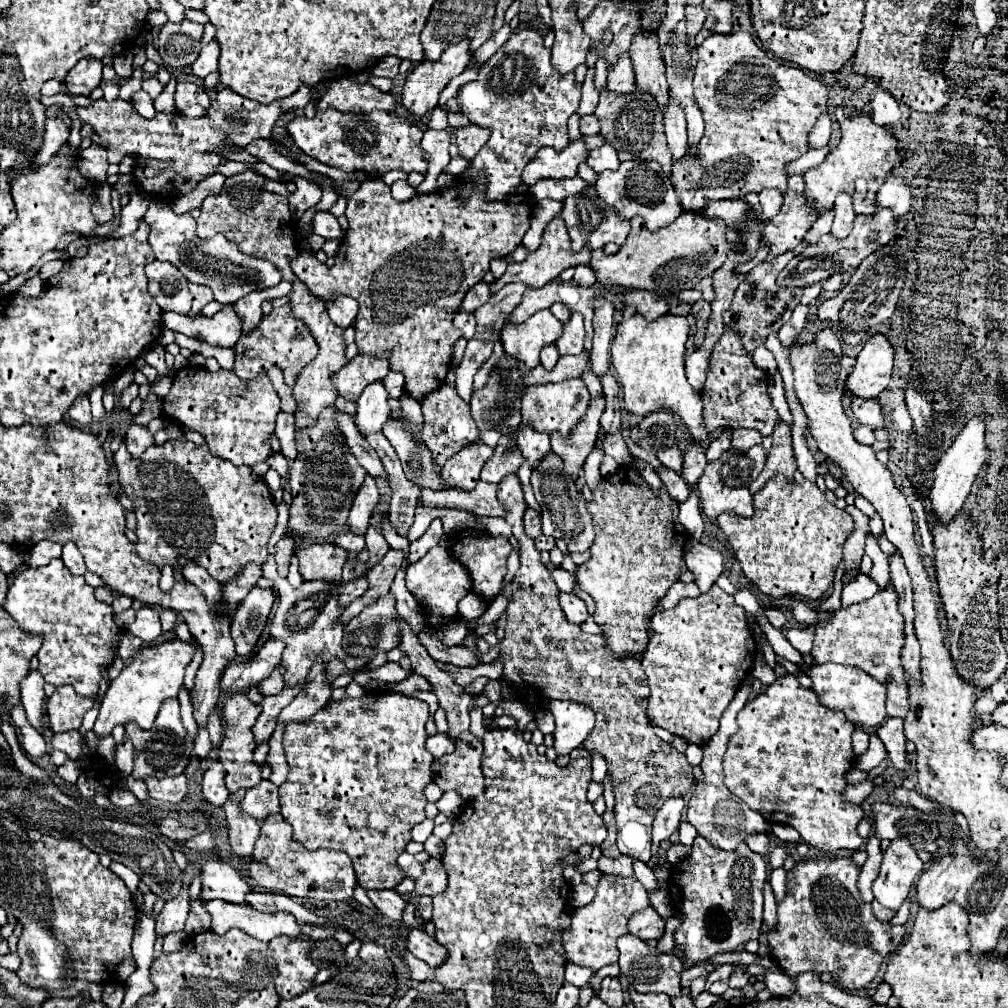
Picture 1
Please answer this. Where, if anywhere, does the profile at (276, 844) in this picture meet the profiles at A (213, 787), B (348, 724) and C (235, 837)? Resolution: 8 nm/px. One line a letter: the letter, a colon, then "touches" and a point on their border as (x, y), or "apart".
A: apart
B: touches (320, 848)
C: touches (257, 839)

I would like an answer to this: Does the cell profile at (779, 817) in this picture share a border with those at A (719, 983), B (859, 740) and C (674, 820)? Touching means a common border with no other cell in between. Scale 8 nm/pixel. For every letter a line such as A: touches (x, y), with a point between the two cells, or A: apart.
A: apart
B: touches (851, 742)
C: apart

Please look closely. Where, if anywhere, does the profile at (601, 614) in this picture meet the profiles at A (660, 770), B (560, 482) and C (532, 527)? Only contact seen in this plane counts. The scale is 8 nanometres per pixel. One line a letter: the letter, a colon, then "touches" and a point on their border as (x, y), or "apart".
A: touches (612, 648)
B: touches (592, 523)
C: apart

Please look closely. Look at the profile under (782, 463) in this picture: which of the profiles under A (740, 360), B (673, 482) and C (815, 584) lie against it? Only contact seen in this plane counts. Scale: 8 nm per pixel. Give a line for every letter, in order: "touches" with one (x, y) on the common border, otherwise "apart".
A: touches (774, 427)
B: apart
C: touches (772, 477)

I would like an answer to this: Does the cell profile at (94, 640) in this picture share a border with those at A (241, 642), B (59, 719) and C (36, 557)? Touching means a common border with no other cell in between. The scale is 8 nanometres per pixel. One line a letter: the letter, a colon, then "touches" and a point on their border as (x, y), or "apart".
A: apart
B: touches (76, 691)
C: touches (43, 566)

